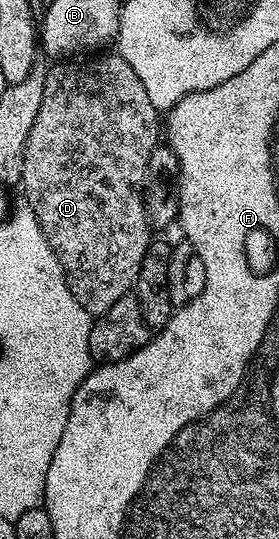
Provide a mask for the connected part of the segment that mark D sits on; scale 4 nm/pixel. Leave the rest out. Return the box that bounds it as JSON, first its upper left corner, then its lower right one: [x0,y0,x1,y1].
[22,54,162,317]

